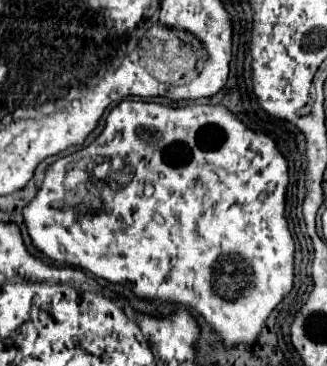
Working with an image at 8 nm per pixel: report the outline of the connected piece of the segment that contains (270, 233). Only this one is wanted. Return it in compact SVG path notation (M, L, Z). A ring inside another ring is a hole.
M127 99L109 111L109 115L105 119L105 129L99 133L99 137L91 145L81 147L73 155L65 155L59 161L55 161L53 165L49 165L49 169L43 177L41 189L23 207L23 219L25 219L27 233L29 233L35 249L41 251L45 257L49 257L53 263L73 265L83 271L91 271L93 275L107 279L111 283L117 283L117 285L131 285L133 295L141 301L151 301L155 305L189 305L189 309L199 313L213 327L213 331L219 337L219 343L225 345L225 349L233 349L241 343L249 343L249 345L257 343L273 309L293 289L295 243L289 233L287 215L285 215L287 185L289 185L289 165L287 165L287 159L283 157L283 153L279 151L277 141L273 137L269 137L267 133L249 129L227 107L203 105L203 103L171 107L171 105L153 103L153 101L129 101ZM145 183L153 185L151 197L145 197L145 193L143 193Z

